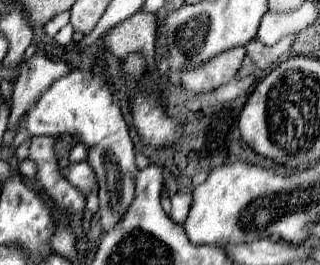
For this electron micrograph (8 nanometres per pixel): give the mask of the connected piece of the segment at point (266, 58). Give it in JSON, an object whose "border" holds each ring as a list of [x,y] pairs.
{"border":[[[288,35],[284,39],[280,39],[276,45],[262,45],[260,41],[256,43],[258,47],[254,47],[254,41],[246,45],[246,51],[248,51],[248,57],[260,67],[260,69],[268,69],[272,63],[276,63],[294,43],[294,35]]]}

